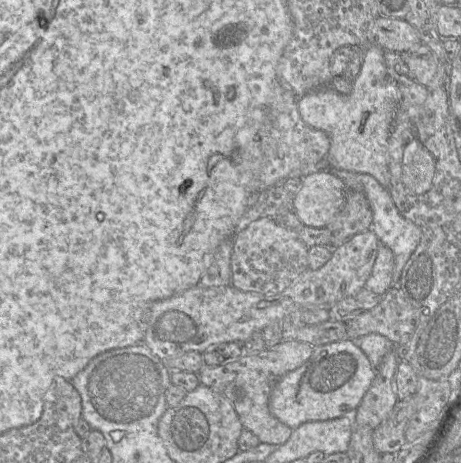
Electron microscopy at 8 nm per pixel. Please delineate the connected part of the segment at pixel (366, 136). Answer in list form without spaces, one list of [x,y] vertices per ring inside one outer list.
[[[376,45],[365,47],[361,69],[349,95],[342,95],[327,85],[298,97],[297,108],[304,123],[328,135],[330,148],[326,160],[332,169],[369,174],[388,189],[388,139],[400,103],[400,91],[399,84],[387,72],[384,53]]]

